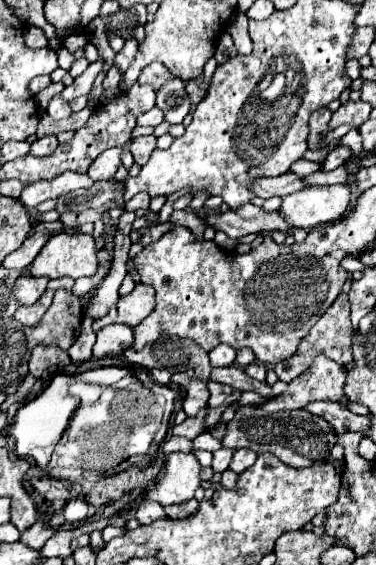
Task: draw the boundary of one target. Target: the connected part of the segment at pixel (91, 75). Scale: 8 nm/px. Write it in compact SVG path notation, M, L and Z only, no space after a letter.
M100 57L98 61L94 61L94 63L90 63L88 69L86 69L80 77L76 77L70 87L66 87L66 89L62 91L62 97L64 97L66 101L72 101L72 99L76 99L76 97L80 97L80 95L88 95L92 83L94 83L94 79L96 79L96 75L102 71L102 65L104 65L104 59L102 59L102 57Z

